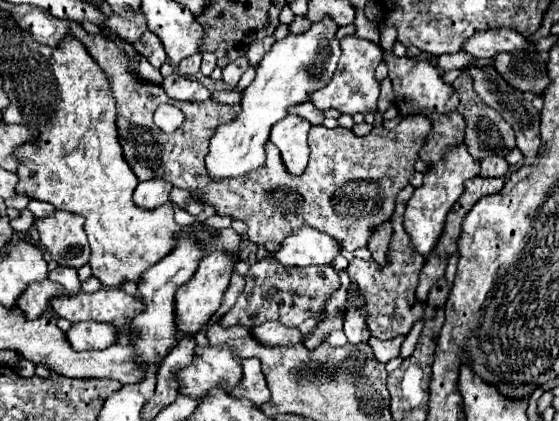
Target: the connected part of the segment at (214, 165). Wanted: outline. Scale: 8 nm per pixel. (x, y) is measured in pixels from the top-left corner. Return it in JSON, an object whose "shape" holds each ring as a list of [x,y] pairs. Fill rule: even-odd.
{"shape":[[[332,20],[312,24],[306,34],[286,36],[274,42],[272,50],[262,58],[254,82],[242,90],[242,112],[228,124],[218,126],[210,138],[210,152],[206,156],[206,170],[212,180],[228,180],[244,176],[266,162],[264,146],[276,122],[288,116],[292,106],[310,102],[310,92],[316,92],[332,80],[340,58],[340,42],[336,40],[338,26]]]}

